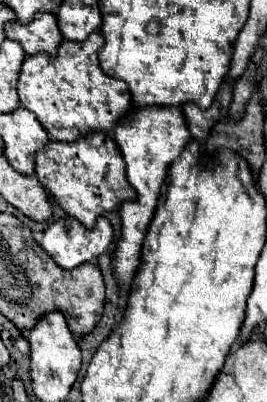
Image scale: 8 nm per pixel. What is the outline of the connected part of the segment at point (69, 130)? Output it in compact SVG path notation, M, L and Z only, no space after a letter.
M100 33L86 41L62 39L58 55L28 55L18 79L20 103L32 111L54 141L76 141L90 129L112 129L130 109L130 91L124 81L102 73L98 49L104 45Z

